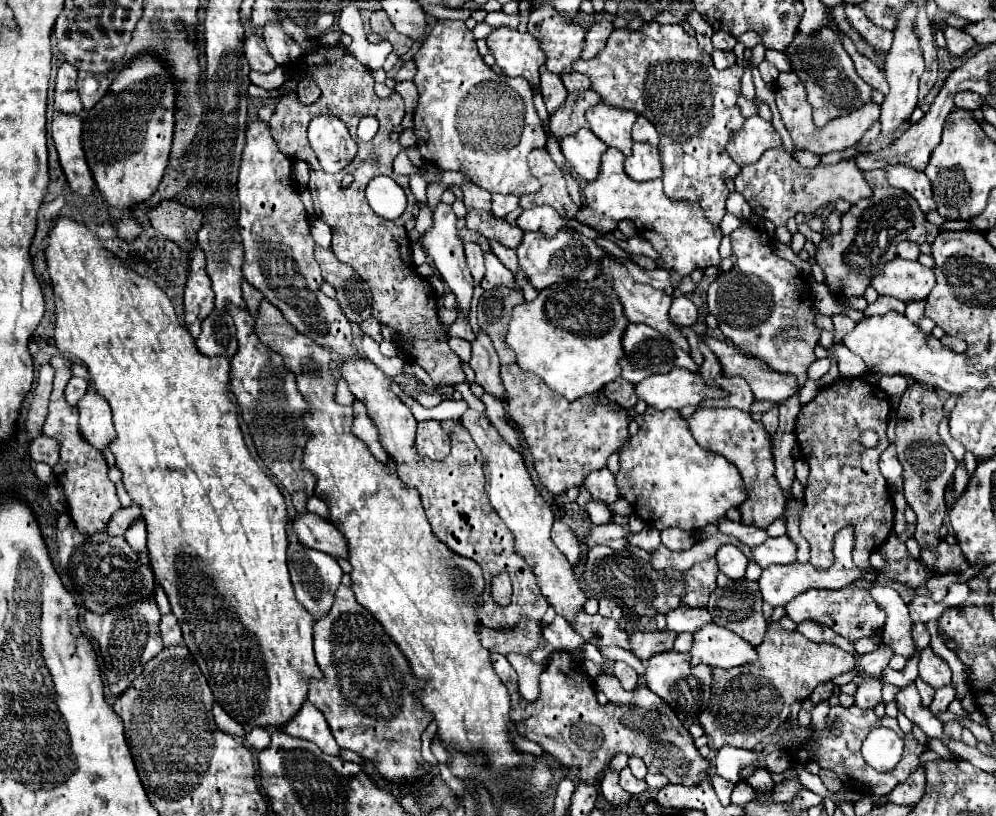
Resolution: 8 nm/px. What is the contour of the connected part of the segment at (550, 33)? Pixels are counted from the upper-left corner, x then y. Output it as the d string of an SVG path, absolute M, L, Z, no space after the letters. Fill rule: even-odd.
M543 4L535 12L531 12L531 16L529 16L529 34L539 40L539 48L547 56L545 66L549 72L555 72L559 76L573 72L573 64L575 64L575 60L581 58L581 50L585 46L585 30L577 22L567 24L559 16L559 12L555 12L551 6Z

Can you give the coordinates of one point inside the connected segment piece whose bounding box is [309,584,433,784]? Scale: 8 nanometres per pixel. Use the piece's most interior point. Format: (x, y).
(368, 698)

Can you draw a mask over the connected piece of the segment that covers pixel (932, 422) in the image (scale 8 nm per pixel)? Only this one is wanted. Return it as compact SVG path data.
M909 386L905 390L897 410L895 446L899 462L903 464L903 486L905 486L903 492L907 504L917 514L915 540L919 546L937 546L941 542L939 528L947 512L943 492L957 468L955 456L949 452L949 448L945 446L945 442L937 432L941 418L943 418L943 402L935 390L927 390L925 386Z

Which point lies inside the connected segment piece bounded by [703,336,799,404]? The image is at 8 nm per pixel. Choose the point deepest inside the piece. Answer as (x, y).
(767, 384)

